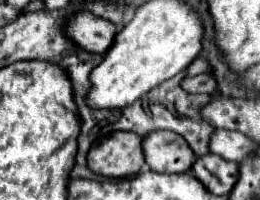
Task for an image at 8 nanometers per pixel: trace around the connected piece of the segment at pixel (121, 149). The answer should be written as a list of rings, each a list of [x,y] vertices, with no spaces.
[[[114,131],[100,139],[86,155],[88,169],[104,177],[130,177],[144,165],[142,137],[128,131]]]

